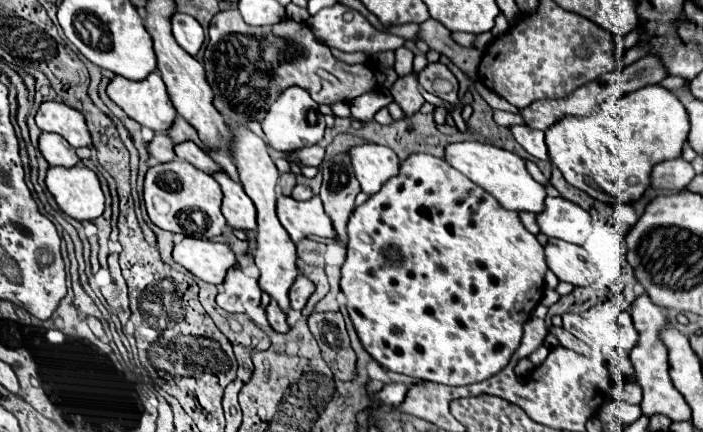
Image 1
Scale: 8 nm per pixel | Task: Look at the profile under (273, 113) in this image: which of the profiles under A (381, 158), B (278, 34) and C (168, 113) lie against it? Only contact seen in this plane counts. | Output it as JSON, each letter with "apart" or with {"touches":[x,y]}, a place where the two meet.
{"A":"apart","B":{"touches":[278,96]},"C":"apart"}

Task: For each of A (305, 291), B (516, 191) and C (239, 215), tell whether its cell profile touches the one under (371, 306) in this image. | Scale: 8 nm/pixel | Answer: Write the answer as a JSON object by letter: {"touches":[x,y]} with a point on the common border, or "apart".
{"A":"apart","B":{"touches":[480,186]},"C":"apart"}

